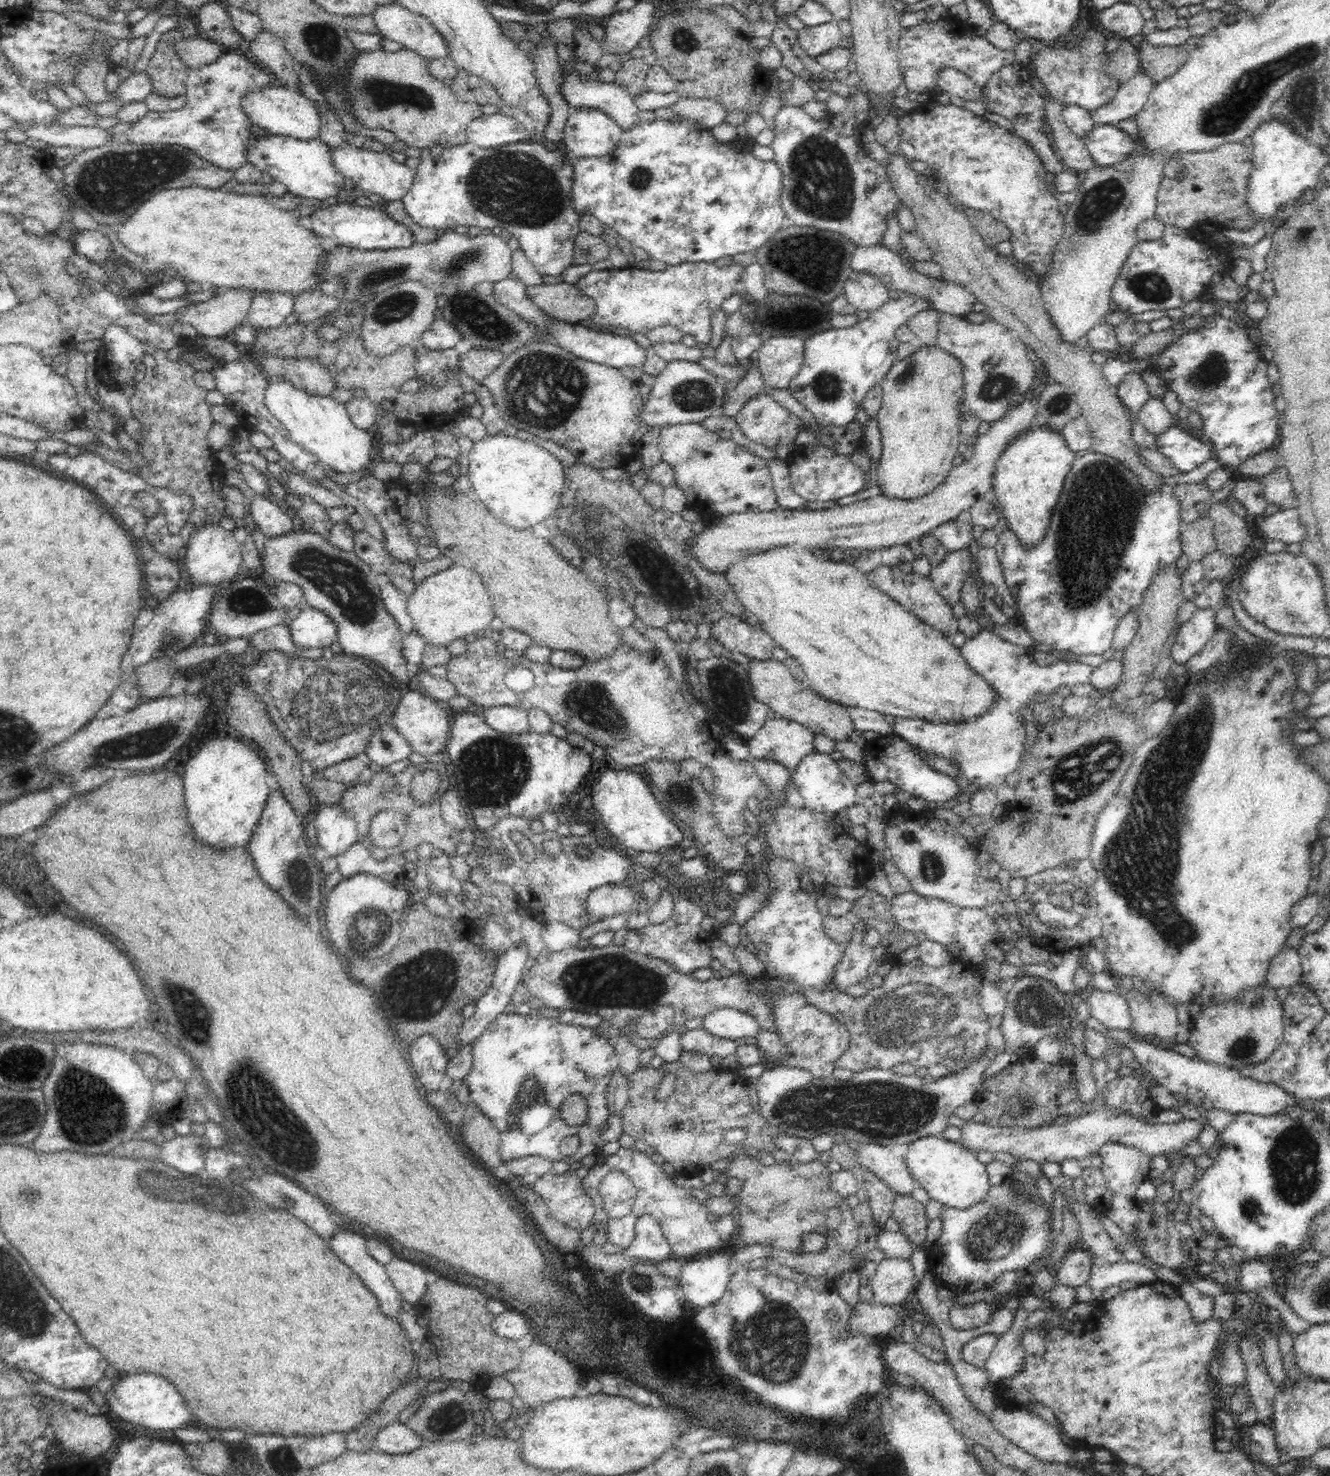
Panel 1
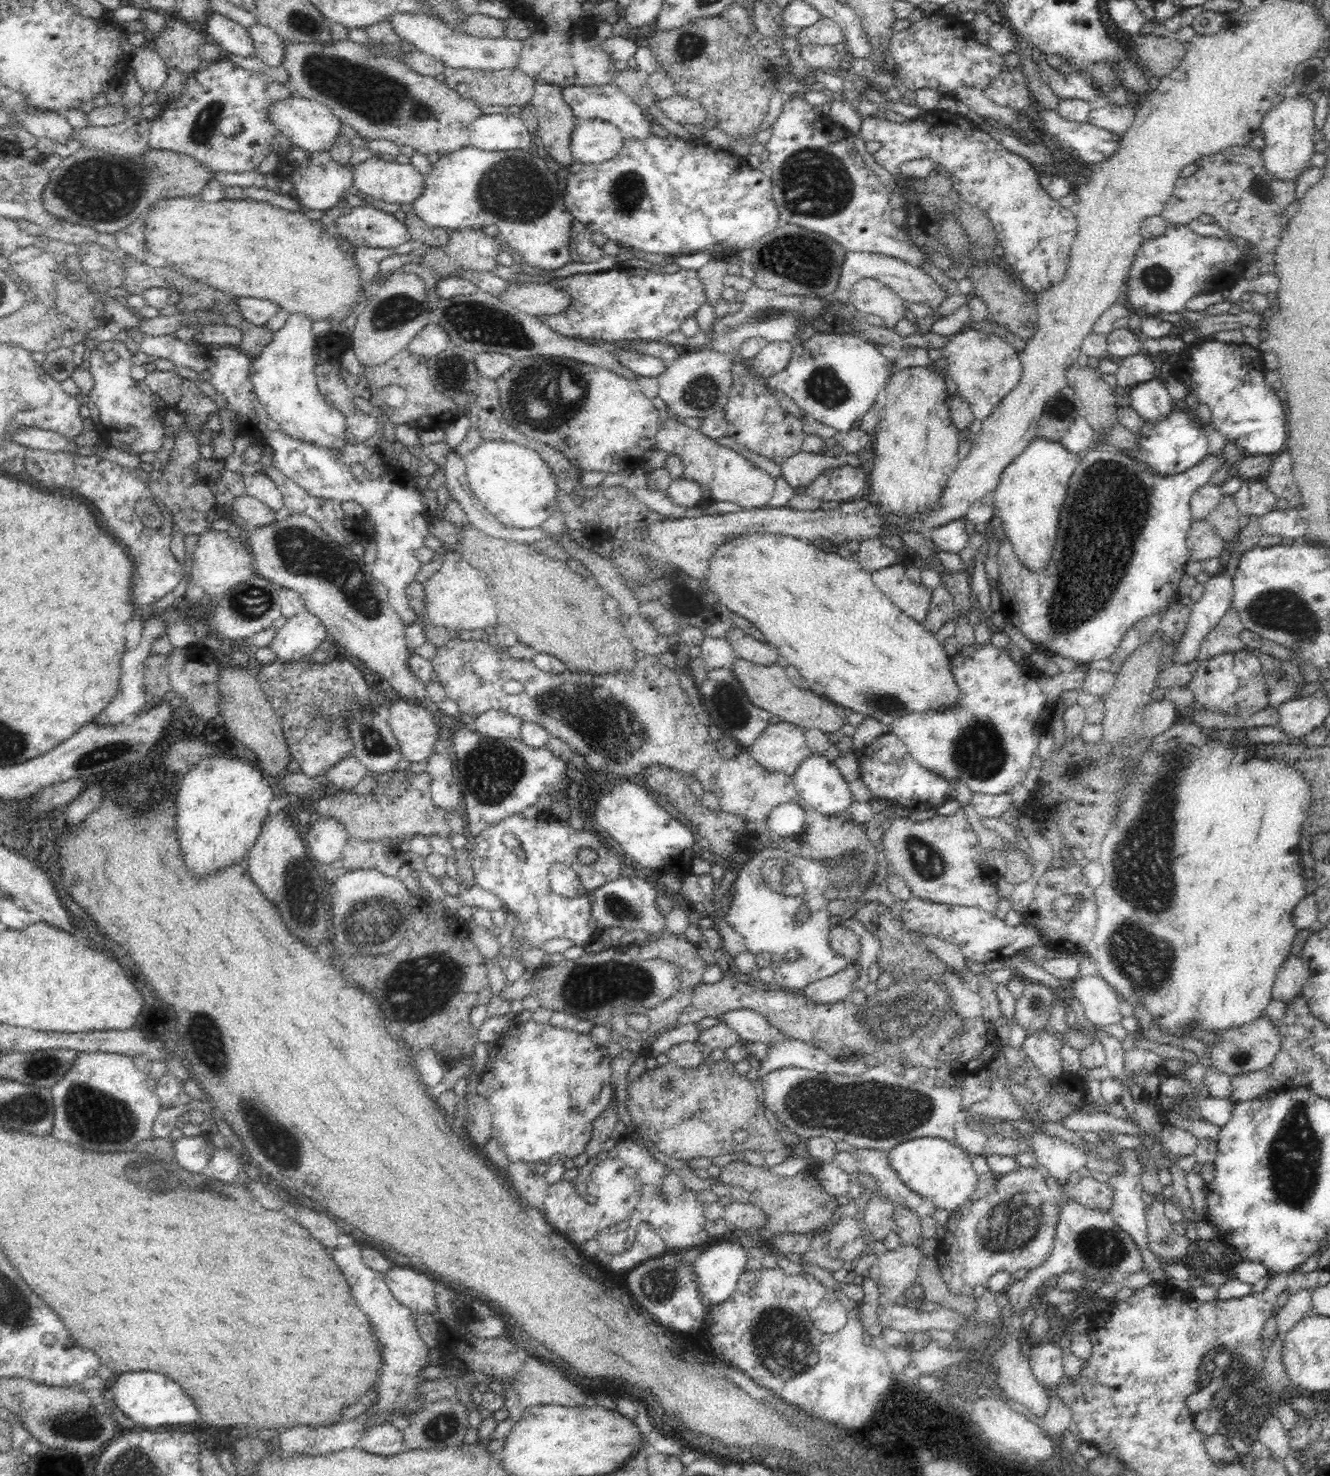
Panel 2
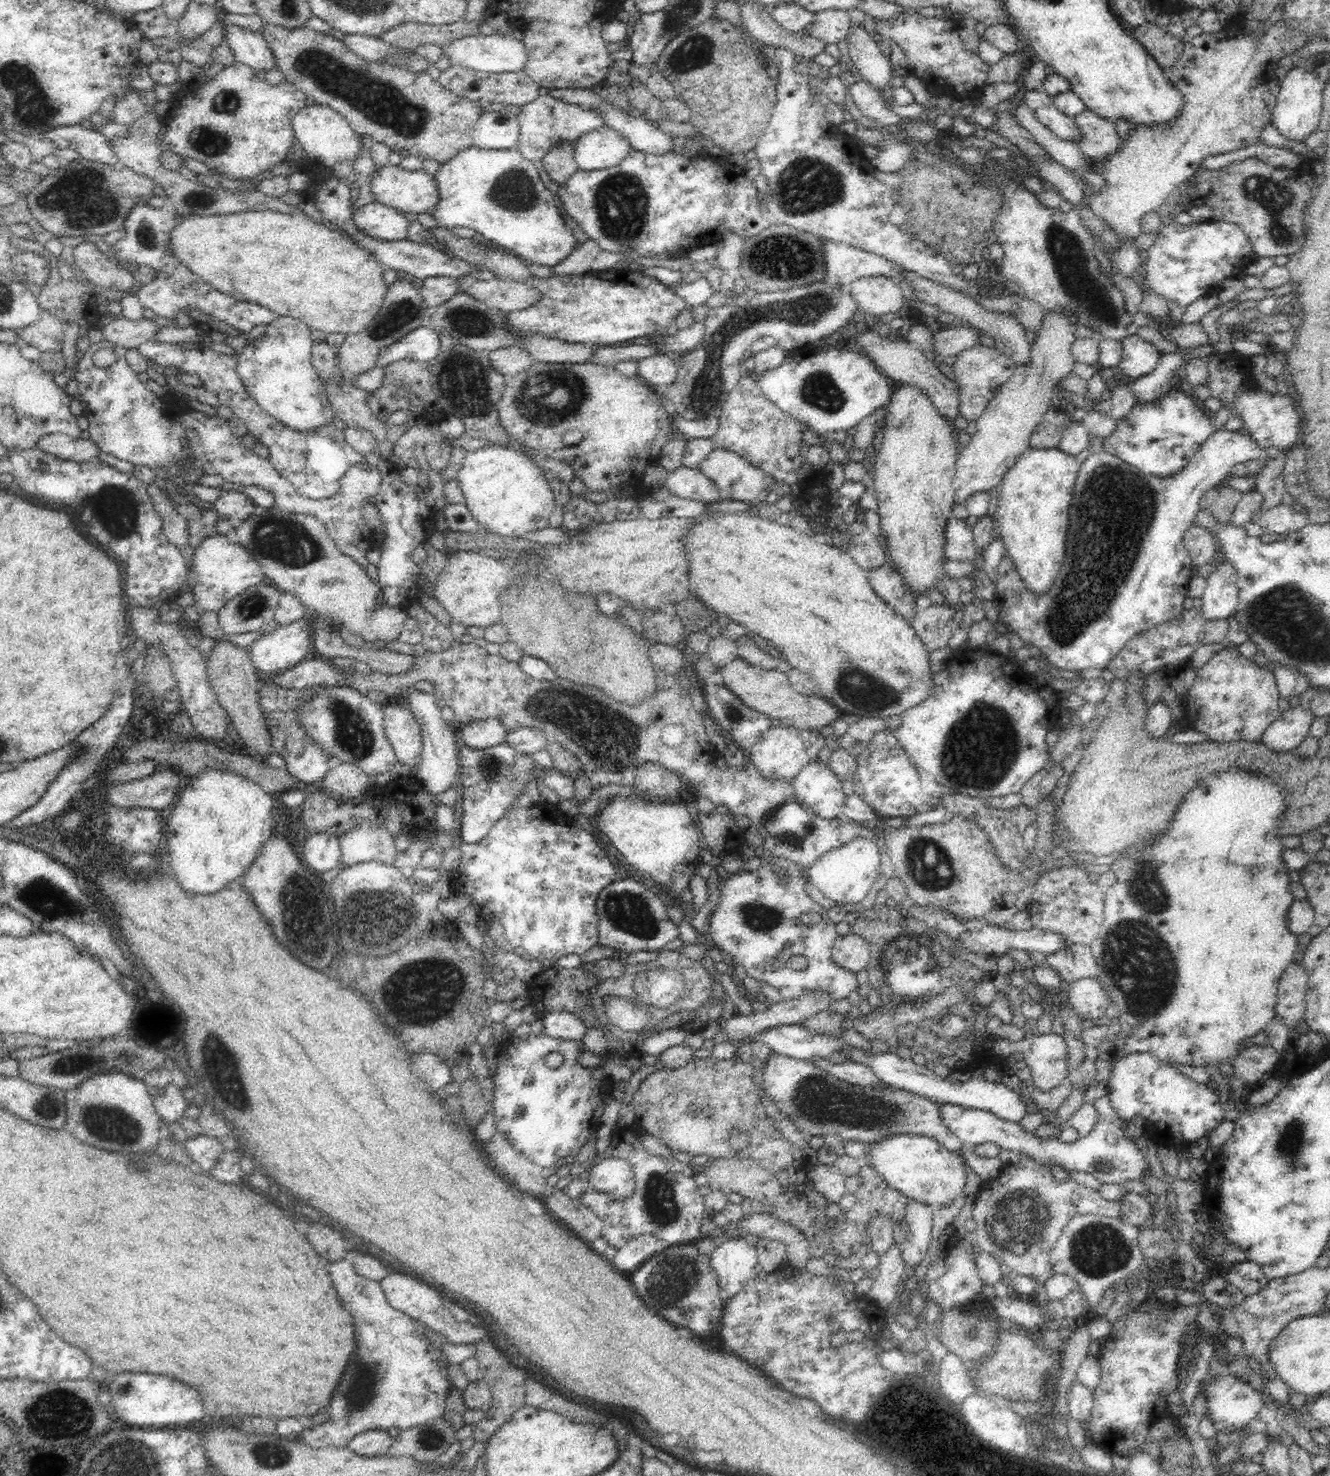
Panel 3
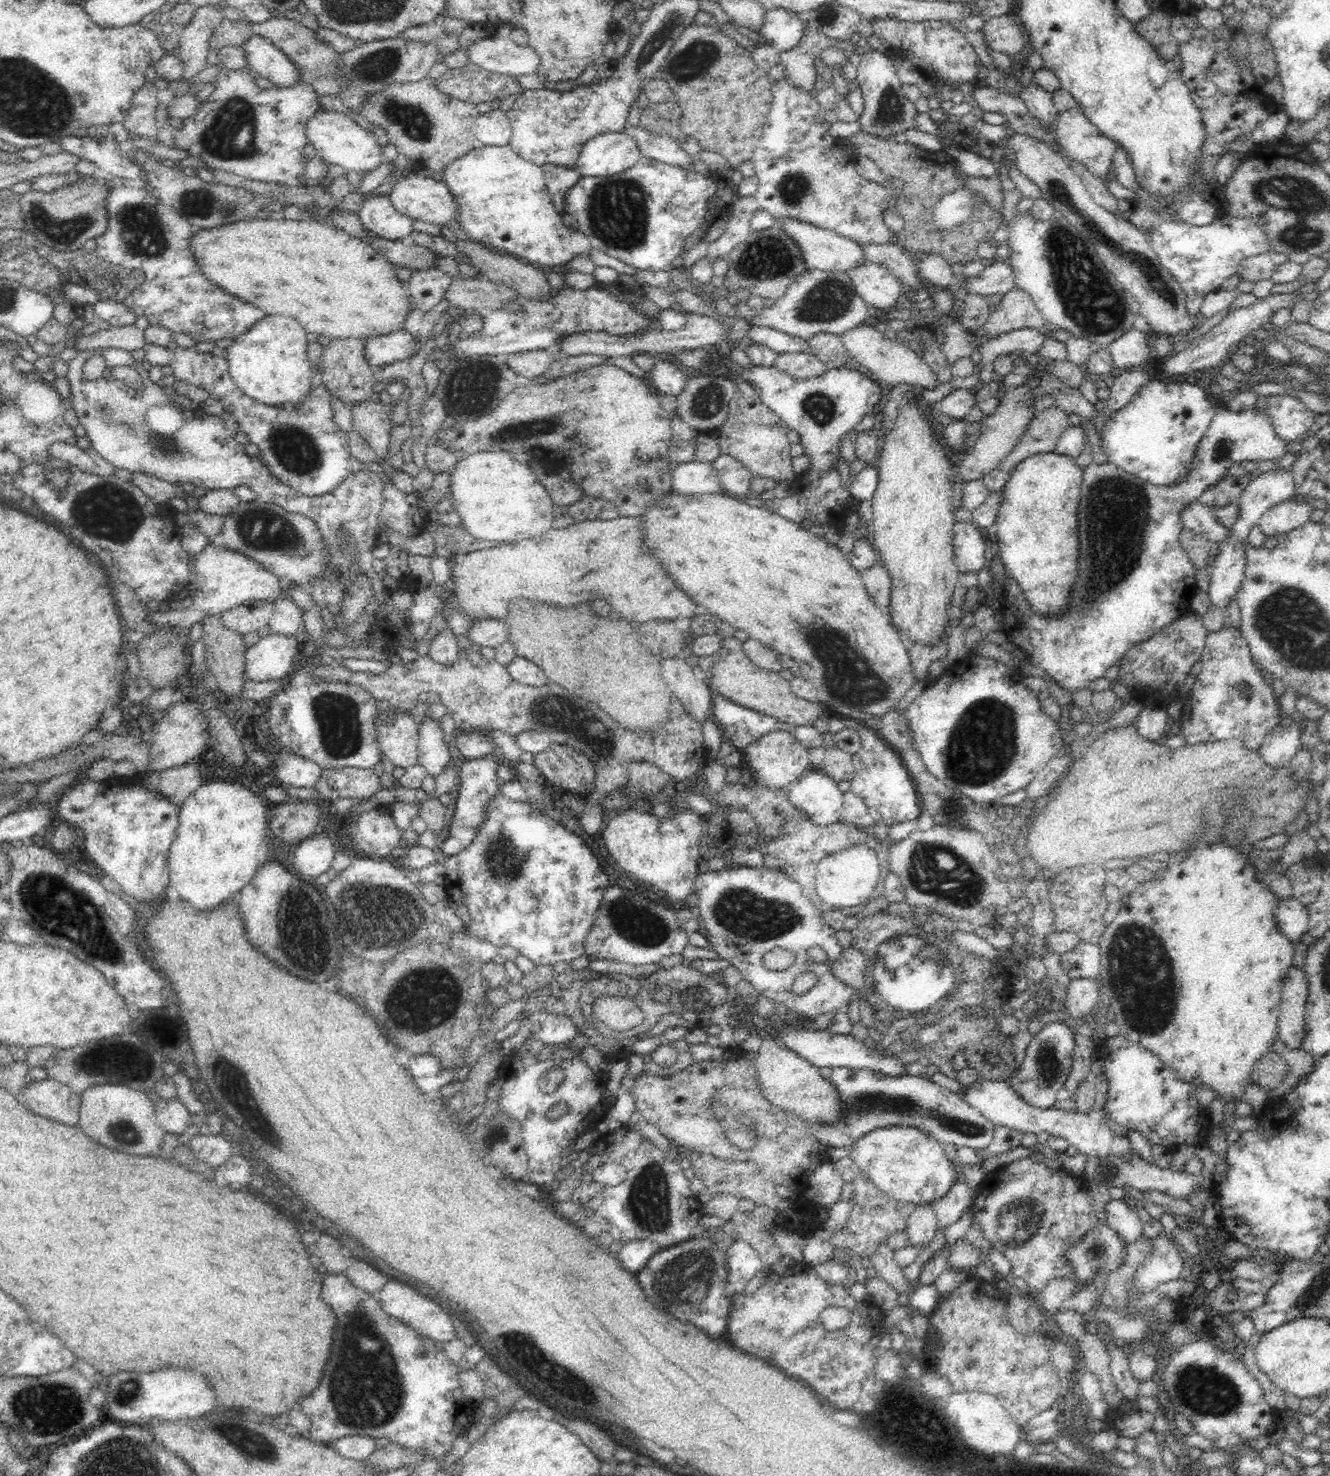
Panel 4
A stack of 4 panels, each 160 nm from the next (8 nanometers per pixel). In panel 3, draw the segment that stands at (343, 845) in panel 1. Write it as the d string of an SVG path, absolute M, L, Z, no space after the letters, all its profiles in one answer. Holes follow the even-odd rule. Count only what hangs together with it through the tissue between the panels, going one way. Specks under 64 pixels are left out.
M312 833L302 846L303 863L312 872L323 874L341 866L341 847L338 837L327 833Z

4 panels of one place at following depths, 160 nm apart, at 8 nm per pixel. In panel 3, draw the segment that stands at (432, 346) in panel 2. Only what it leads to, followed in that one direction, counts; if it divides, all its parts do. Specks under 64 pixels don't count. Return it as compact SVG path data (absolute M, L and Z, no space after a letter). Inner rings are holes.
M422 326L408 332L396 344L388 346L388 350L378 356L376 367L384 369L402 359L431 362L441 354L440 346L440 334L428 326Z

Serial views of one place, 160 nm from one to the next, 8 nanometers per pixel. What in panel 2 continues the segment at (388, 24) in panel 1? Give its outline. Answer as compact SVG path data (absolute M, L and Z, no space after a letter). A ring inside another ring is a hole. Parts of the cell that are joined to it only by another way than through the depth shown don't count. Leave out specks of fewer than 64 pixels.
M398 13L390 16L394 31L398 33L403 44L412 49L429 54L443 62L450 68L475 68L476 70L502 70L516 68L521 50L522 41L513 37L479 37L464 34L456 28L447 26L443 21L428 14Z

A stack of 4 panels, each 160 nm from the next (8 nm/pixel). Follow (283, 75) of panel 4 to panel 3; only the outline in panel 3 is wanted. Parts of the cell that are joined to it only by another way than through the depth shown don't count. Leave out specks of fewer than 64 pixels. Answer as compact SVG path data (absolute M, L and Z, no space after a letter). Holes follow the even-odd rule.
M224 23L223 43L228 45L235 60L263 74L276 68L276 59L266 39L256 32Z

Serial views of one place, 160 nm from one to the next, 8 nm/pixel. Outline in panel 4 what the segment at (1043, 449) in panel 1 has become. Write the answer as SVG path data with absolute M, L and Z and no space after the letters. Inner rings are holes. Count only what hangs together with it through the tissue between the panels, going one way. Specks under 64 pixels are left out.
M1046 452L1024 458L1018 462L1017 466L1008 475L1008 481L1002 488L1002 500L998 516L993 528L993 537L998 544L998 554L1005 566L1005 572L1009 574L1024 591L1025 598L1030 603L1031 610L1040 616L1052 617L1052 614L1062 614L1070 606L1070 592L1078 580L1078 558L1080 558L1080 548L1078 548L1078 504L1081 496L1081 483L1083 480L1083 469L1071 456L1058 454L1056 452Z

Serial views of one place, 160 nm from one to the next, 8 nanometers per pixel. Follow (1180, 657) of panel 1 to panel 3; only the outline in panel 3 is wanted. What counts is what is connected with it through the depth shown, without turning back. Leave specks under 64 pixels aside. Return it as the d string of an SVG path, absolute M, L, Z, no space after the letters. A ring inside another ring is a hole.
M1228 561L1205 574L1206 587L1201 596L1202 615L1206 620L1228 619L1235 614L1239 601L1237 572Z

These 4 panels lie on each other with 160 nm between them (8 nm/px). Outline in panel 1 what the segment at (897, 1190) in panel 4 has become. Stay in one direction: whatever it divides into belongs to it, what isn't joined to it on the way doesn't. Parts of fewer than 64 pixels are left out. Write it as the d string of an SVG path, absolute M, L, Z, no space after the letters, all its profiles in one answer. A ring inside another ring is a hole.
M925 1136L914 1140L905 1155L906 1166L928 1196L944 1206L958 1210L970 1208L979 1203L989 1191L988 1173L985 1164L975 1151L964 1145L950 1142L942 1136Z

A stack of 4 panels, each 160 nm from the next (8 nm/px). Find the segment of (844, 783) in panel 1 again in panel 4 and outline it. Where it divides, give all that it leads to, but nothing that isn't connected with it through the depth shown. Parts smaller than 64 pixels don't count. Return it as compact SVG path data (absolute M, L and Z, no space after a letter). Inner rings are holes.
M810 769L800 780L790 784L787 789L788 800L812 823L818 826L829 826L840 821L843 812L843 793L838 789L837 782L822 770Z

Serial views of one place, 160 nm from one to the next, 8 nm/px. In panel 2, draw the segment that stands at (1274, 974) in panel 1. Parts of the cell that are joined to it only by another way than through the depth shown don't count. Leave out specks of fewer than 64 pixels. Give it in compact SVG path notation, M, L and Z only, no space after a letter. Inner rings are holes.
M1290 956L1276 972L1271 995L1288 1004L1296 996L1301 996L1308 974L1310 969L1302 958Z

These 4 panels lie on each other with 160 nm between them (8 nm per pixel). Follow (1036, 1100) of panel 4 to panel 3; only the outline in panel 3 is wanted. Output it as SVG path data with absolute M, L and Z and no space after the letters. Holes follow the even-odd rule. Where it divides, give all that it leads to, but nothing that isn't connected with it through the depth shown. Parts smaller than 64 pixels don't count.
M1059 1029L1049 1034L1036 1033L1020 1041L996 1038L992 1050L1003 1057L1014 1051L1022 1052L1030 1068L1032 1082L1042 1092L1060 1086L1069 1073L1066 1042Z

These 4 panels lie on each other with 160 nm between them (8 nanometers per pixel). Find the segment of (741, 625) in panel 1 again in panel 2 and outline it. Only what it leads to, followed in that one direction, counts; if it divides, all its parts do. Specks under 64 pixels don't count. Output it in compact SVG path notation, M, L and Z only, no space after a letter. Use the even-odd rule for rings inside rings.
M732 626L727 632L726 638L740 659L753 662L756 665L772 666L778 660L776 647L770 646L752 636L748 636L740 628Z

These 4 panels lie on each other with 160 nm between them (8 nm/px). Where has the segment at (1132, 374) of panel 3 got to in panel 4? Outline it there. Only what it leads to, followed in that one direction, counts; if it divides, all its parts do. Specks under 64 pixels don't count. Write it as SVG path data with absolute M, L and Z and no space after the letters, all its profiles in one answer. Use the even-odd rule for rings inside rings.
M1134 327L1130 331L1124 332L1106 349L1112 355L1112 361L1114 361L1117 371L1142 366L1142 364L1150 363L1151 360L1157 362L1149 336Z

